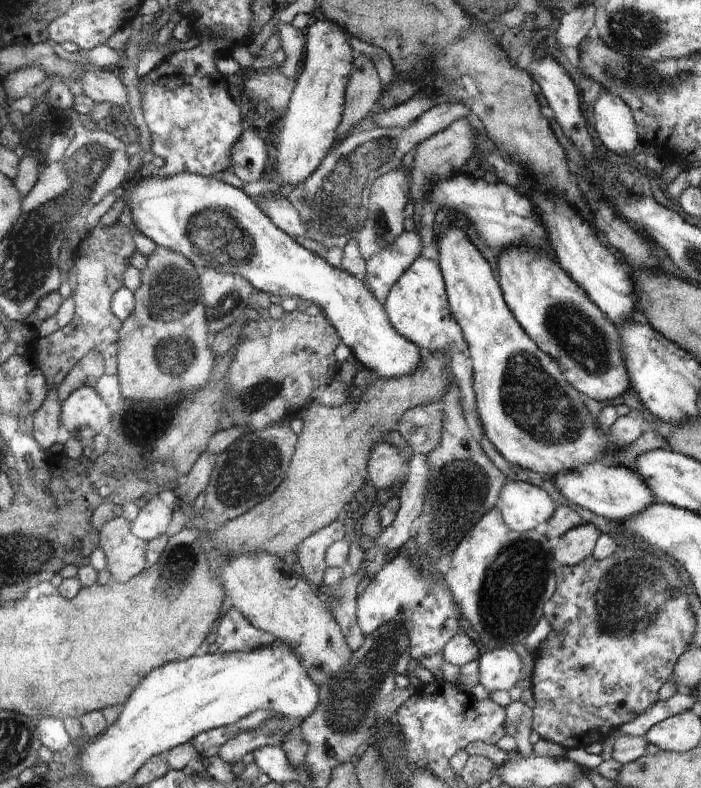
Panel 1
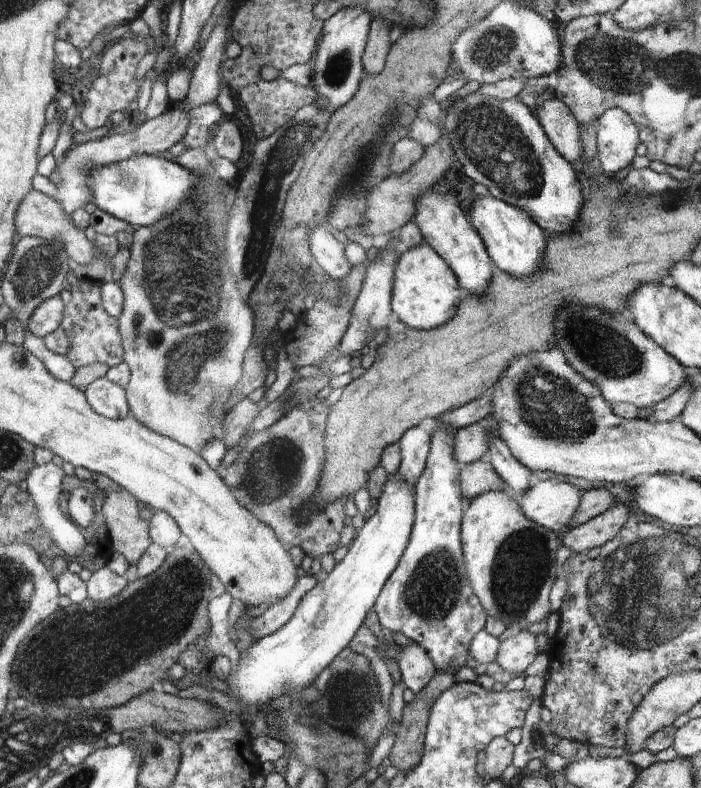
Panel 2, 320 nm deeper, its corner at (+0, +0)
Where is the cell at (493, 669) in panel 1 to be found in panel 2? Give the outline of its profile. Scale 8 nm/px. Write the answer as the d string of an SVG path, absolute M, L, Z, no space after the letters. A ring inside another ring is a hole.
M522 629L518 634L501 642L496 662L509 673L519 676L534 662L538 654L536 635Z

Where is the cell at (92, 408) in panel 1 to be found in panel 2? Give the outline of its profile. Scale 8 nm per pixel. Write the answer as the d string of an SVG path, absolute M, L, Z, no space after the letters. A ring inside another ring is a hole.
M106 377L96 379L85 390L93 411L109 419L123 419L129 415L125 387L110 382Z

